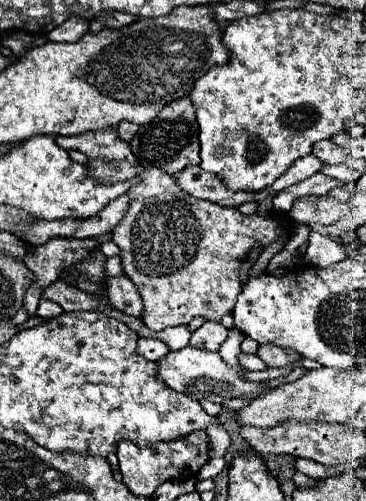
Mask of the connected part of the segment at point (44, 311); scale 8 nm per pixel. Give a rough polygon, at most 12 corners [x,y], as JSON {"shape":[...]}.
{"shape":[[39,301],[39,317],[49,319],[63,313],[53,301]]}

